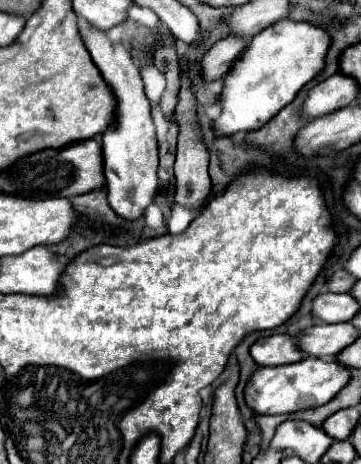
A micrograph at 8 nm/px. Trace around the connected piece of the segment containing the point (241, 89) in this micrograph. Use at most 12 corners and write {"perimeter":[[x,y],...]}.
{"perimeter":[[280,19],[222,79],[214,135],[248,133],[322,71],[324,29]]}

